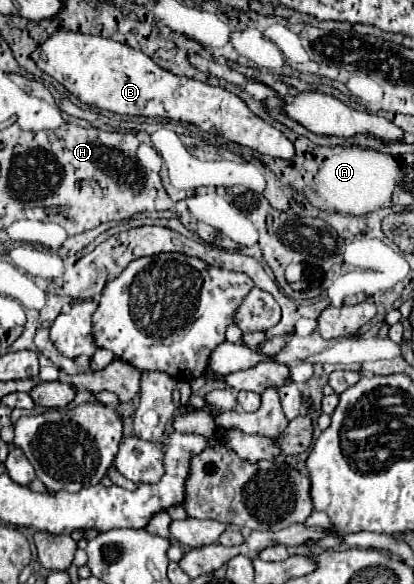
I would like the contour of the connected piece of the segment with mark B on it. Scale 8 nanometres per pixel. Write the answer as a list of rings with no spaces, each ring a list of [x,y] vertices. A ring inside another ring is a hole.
[[[57,31],[35,47],[31,59],[43,73],[57,79],[69,93],[79,97],[81,103],[91,107],[107,109],[119,115],[167,117],[193,123],[201,131],[217,131],[229,141],[279,159],[293,157],[295,153],[293,143],[281,131],[255,117],[237,95],[189,77],[173,75],[161,69],[145,53],[117,41],[73,31]]]

